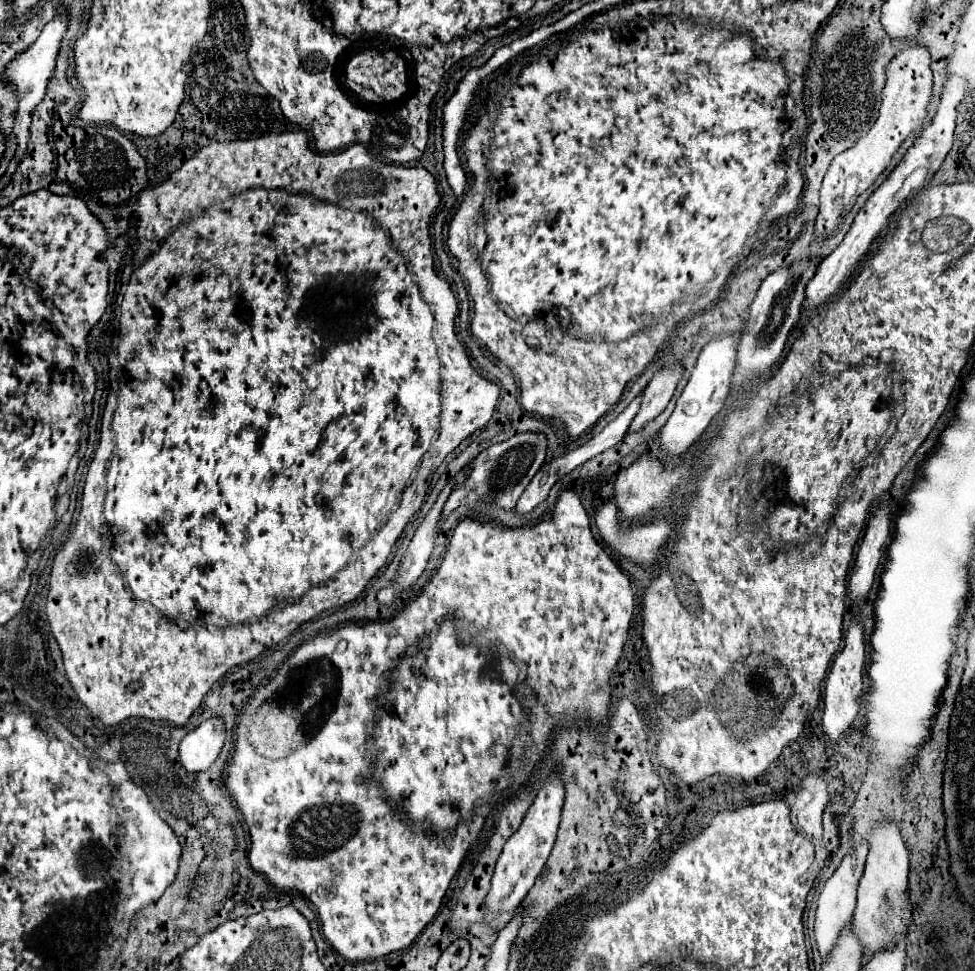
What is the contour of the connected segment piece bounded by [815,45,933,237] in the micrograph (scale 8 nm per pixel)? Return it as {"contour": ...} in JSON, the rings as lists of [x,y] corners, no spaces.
{"contour":[[[911,45],[909,49],[901,49],[887,65],[887,83],[883,87],[883,103],[879,109],[879,119],[871,127],[867,135],[863,135],[851,149],[837,155],[823,179],[821,187],[821,209],[815,221],[815,235],[825,237],[833,233],[843,217],[855,205],[855,199],[885,171],[893,153],[899,149],[903,139],[917,131],[925,117],[927,105],[931,101],[931,85],[933,75],[929,69],[929,49],[923,45]]]}

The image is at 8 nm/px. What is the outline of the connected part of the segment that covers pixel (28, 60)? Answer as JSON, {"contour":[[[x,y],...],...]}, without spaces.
{"contour":[[[55,5],[55,17],[45,25],[45,29],[41,31],[39,39],[37,39],[25,53],[21,53],[15,61],[11,61],[11,65],[7,67],[7,79],[17,87],[17,95],[19,95],[19,111],[17,111],[17,123],[15,123],[15,137],[17,137],[17,141],[19,141],[19,149],[17,149],[15,159],[9,163],[9,169],[11,169],[11,171],[15,171],[17,163],[21,163],[21,161],[23,161],[21,157],[25,157],[25,153],[27,153],[25,131],[31,129],[33,111],[37,109],[37,105],[39,105],[39,103],[45,99],[45,95],[47,95],[47,87],[49,87],[49,81],[53,79],[57,55],[59,55],[59,49],[61,49],[63,35],[67,33],[69,21],[71,21],[71,13],[69,13],[67,5]]]}

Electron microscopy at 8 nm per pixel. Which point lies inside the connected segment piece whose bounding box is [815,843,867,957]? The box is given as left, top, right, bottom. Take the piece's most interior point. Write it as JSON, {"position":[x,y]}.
{"position":[836,904]}

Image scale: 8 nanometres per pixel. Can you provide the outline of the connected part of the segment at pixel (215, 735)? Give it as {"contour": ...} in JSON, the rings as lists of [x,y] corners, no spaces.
{"contour":[[[207,719],[187,733],[179,745],[179,761],[187,773],[199,773],[211,767],[225,743],[223,719]]]}

